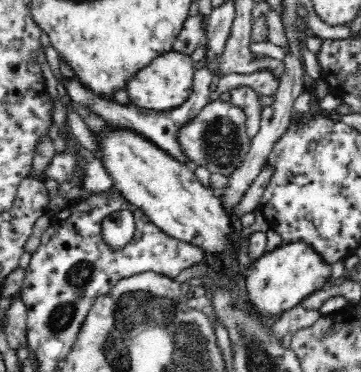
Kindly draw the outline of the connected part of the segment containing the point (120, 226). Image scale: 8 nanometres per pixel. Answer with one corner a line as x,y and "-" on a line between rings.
125,208
102,219
102,237
112,247
120,247
128,243
135,233
136,224
133,213

